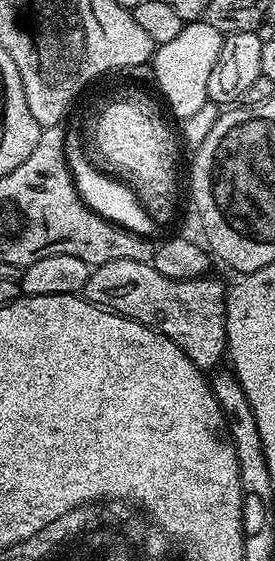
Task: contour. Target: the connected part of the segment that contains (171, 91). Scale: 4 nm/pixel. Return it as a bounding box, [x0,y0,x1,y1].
[151,21,225,121]

